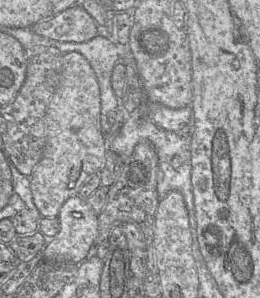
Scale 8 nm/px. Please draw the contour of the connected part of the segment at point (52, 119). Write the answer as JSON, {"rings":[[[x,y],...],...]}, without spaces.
{"rings":[[[79,52],[63,54],[61,78],[49,100],[46,110],[46,143],[43,155],[30,178],[33,201],[42,217],[56,218],[64,202],[76,196],[84,181],[103,168],[108,146],[100,126],[100,87],[96,74],[86,58]]]}

